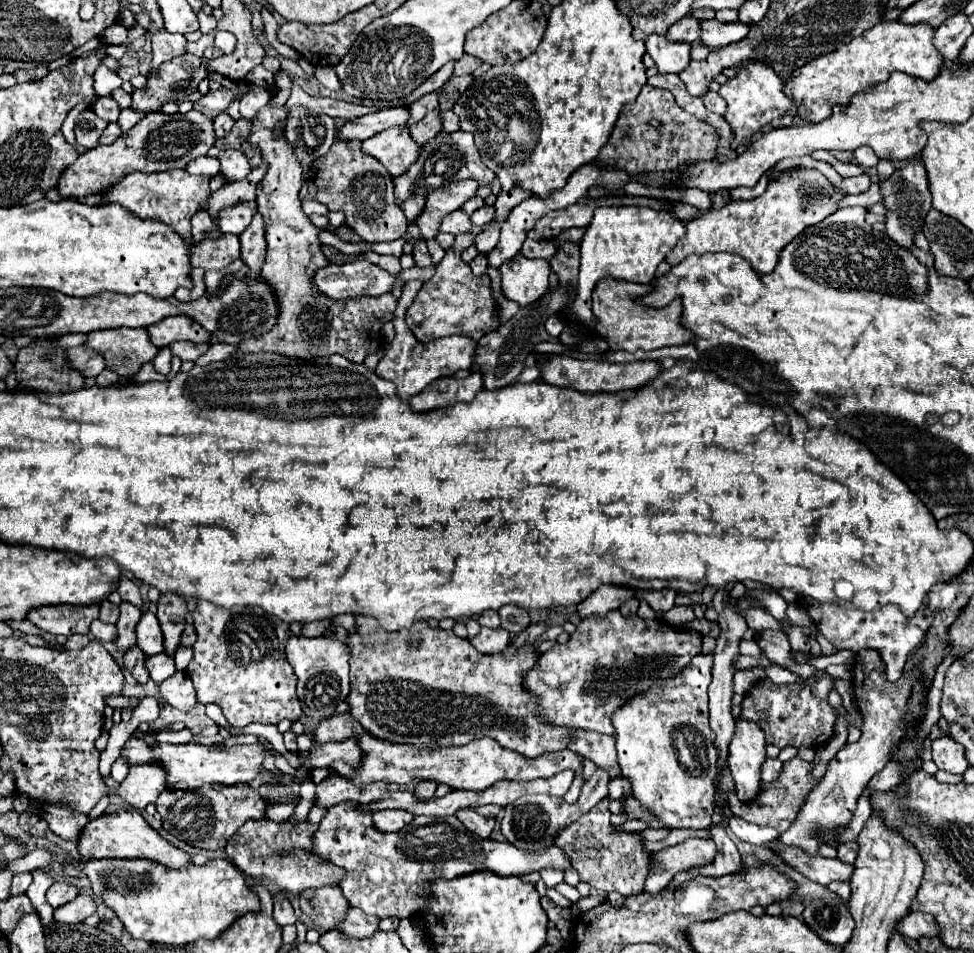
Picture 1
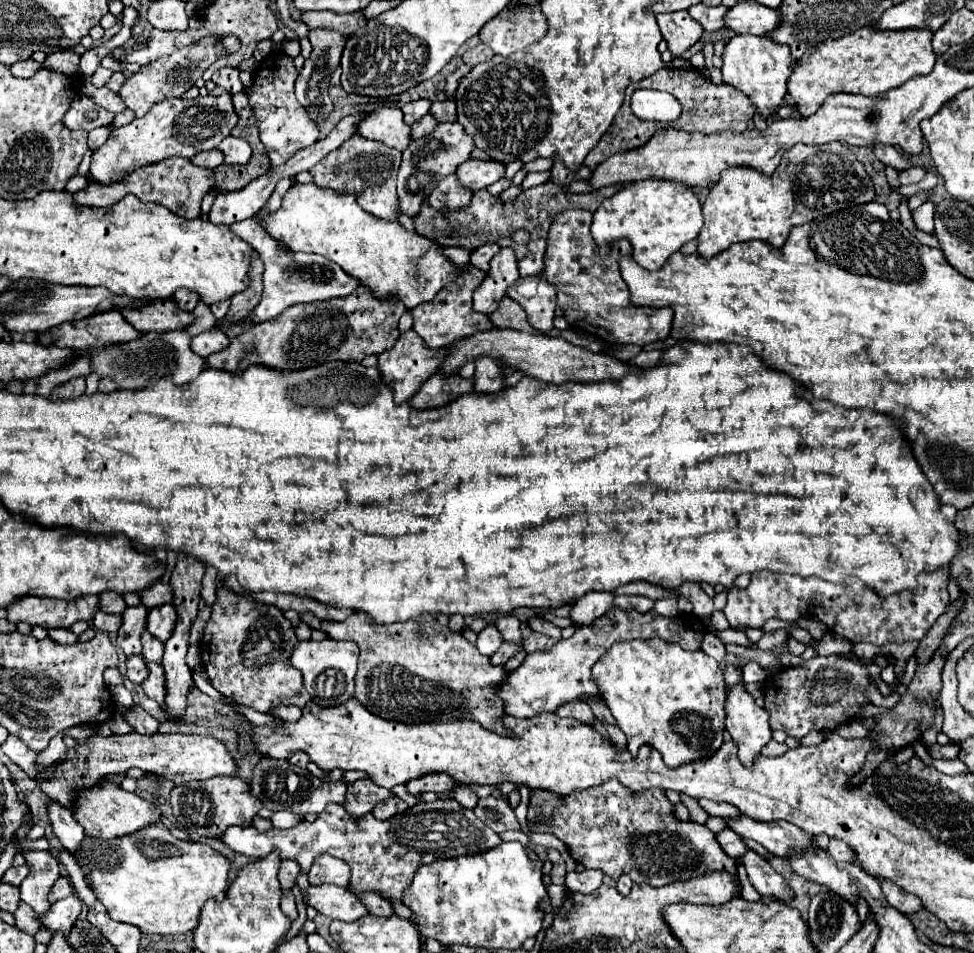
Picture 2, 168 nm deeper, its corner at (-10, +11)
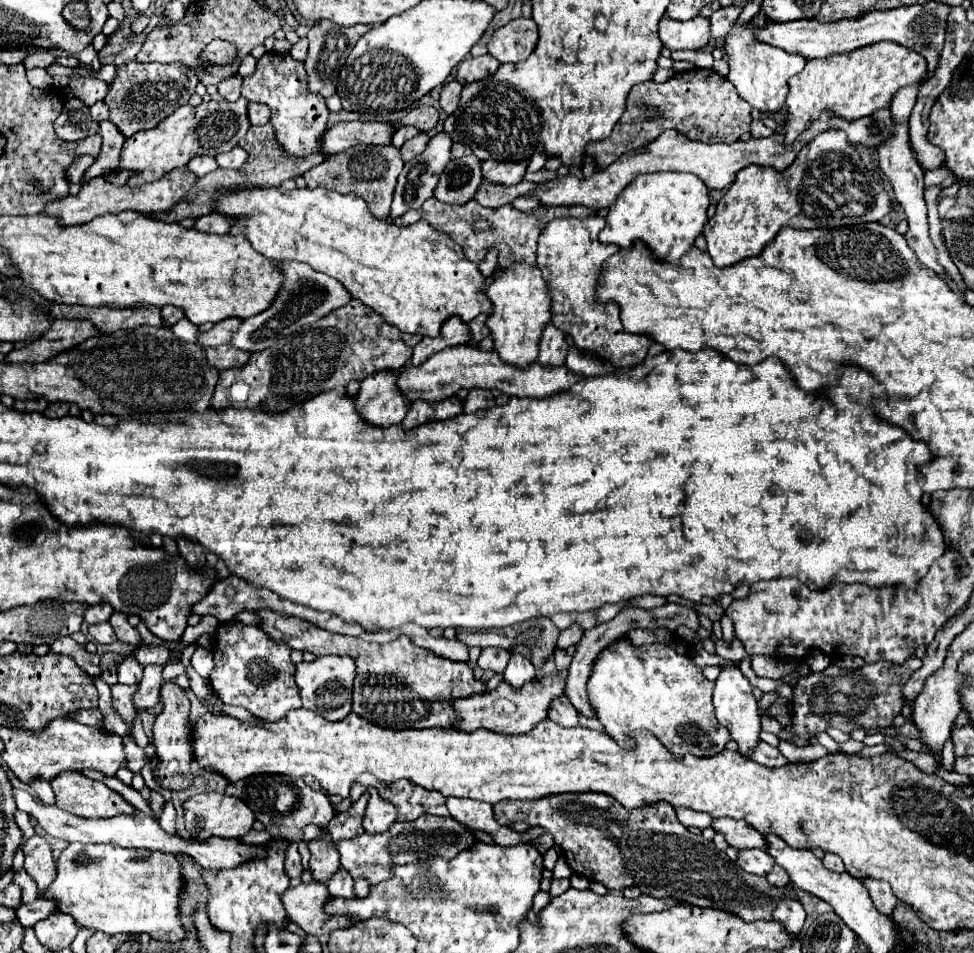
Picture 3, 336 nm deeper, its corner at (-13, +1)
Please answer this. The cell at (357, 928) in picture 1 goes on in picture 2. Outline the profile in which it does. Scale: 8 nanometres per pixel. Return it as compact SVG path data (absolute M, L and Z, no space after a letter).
M309 885L303 901L315 907L317 913L339 921L357 921L359 917L367 915L367 909L359 903L359 899L349 889L337 885Z

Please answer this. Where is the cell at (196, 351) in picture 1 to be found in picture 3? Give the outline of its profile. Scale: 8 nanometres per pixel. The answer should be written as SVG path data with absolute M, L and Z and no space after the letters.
M220 345L220 347L208 347L206 351L206 361L208 365L214 365L218 371L234 367L234 365L244 365L250 357L248 351L240 351L234 345Z

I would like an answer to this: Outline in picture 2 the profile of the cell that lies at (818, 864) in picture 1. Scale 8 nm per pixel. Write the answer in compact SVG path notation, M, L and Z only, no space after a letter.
M739 815L735 819L725 819L727 827L739 833L745 839L753 839L761 843L769 853L777 857L789 857L789 849L795 849L797 853L805 853L807 847L813 845L811 835L801 833L791 823L785 821L755 821L747 815Z

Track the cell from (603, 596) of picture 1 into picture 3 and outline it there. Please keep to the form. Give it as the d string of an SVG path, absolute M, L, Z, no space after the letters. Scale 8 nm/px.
M572 623L568 629L564 629L564 631L560 633L556 647L568 649L570 645L576 645L576 643L582 639L582 635L584 635L584 629L582 629L578 623Z

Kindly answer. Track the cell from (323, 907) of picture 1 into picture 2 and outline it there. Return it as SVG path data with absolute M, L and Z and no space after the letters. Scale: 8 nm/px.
M317 855L317 859L313 861L307 877L309 877L311 885L331 883L331 885L339 885L339 887L349 887L351 871L349 871L347 863L337 859L337 857Z

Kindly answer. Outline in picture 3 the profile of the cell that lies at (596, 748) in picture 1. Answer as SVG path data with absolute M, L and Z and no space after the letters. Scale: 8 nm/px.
M560 697L552 701L552 709L548 709L550 721L562 727L578 727L578 711L570 705L568 697Z

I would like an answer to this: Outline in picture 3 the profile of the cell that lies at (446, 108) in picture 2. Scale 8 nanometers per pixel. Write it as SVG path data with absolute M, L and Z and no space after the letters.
M420 105L420 107L414 107L406 117L402 117L400 121L394 123L394 129L402 127L402 125L414 125L416 129L420 131L430 131L438 125L438 109L430 107L430 105Z

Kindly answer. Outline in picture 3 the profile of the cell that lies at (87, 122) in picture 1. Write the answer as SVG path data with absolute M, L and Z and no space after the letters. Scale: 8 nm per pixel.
M72 97L64 103L64 111L56 119L54 129L64 141L80 141L98 133L100 125L90 117L90 109L84 105L84 101Z

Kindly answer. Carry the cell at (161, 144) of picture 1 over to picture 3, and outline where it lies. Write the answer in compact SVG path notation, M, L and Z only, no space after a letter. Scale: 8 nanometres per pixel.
M240 97L238 101L204 101L198 107L184 105L176 109L170 117L158 123L158 127L148 131L138 131L136 135L128 137L122 145L120 153L120 165L116 171L130 171L134 173L126 185L138 187L144 183L152 183L160 179L164 173L168 173L174 167L188 165L190 159L198 155L210 155L216 157L220 153L226 153L238 145L238 141L246 135L250 123L246 115L246 99Z

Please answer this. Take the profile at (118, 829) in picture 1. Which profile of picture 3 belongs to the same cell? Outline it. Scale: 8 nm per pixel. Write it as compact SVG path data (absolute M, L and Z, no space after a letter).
M60 773L60 777L56 777L50 785L56 793L56 805L76 817L108 819L136 813L124 797L84 773Z

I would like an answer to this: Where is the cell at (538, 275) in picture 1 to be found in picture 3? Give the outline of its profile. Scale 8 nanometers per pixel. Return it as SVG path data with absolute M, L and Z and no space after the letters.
M548 323L542 331L540 345L538 345L538 361L542 365L562 365L566 361L568 343L564 339L564 333Z

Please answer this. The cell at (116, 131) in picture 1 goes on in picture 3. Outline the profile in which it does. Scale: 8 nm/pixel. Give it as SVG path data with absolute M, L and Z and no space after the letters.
M82 155L82 157L78 157L70 167L68 167L68 181L70 183L82 183L82 179L84 179L84 173L86 173L86 169L92 165L96 161L96 157L92 157L92 155Z

